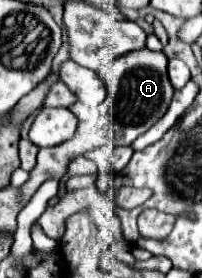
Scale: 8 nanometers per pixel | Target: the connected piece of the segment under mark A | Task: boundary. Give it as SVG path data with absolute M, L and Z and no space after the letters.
M151 49L131 51L127 55L121 55L119 59L113 59L109 65L101 67L97 73L107 85L107 99L99 103L97 107L89 107L91 117L85 121L79 121L75 136L67 143L39 149L37 165L31 171L29 181L21 187L23 201L29 201L31 195L39 189L39 185L45 179L51 179L51 177L61 179L67 171L69 161L73 161L79 155L85 155L93 147L98 147L100 144L106 145L110 137L114 145L131 145L139 135L151 129L165 115L175 95L175 87L171 85L167 77L167 57L163 51L159 53Z

